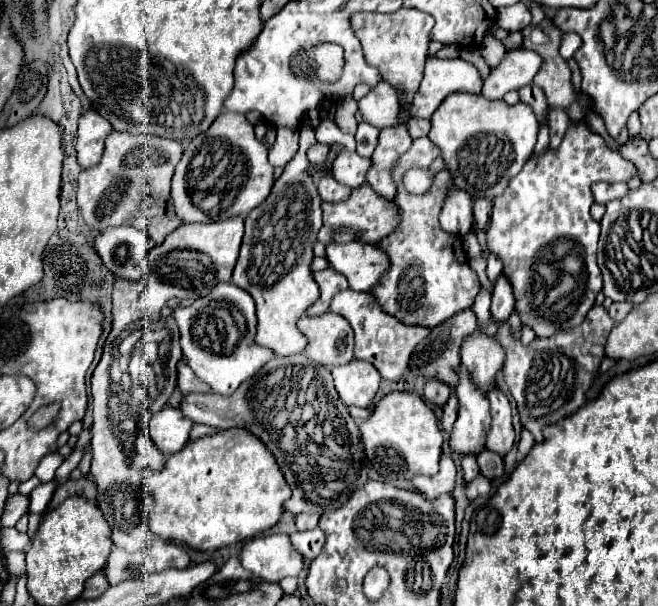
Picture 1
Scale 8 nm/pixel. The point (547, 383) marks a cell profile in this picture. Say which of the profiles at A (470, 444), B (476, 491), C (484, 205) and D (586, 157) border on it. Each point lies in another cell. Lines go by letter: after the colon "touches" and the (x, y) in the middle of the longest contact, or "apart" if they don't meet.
A: apart
B: apart
C: apart
D: touches (569, 328)

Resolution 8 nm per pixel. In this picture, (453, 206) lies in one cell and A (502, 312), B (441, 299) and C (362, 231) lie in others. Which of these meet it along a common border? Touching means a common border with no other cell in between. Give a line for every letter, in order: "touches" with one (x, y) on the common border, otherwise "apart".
A: apart
B: touches (439, 214)
C: apart

